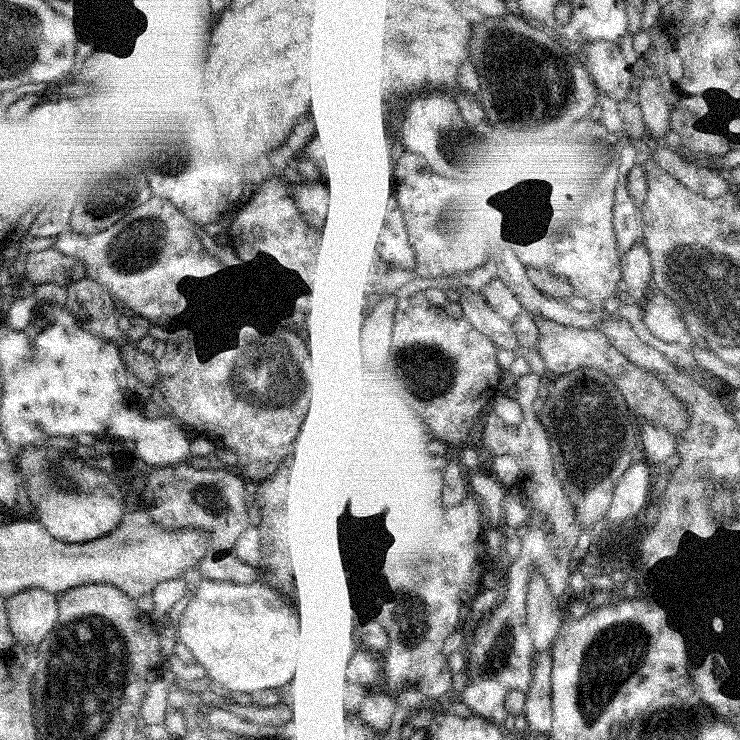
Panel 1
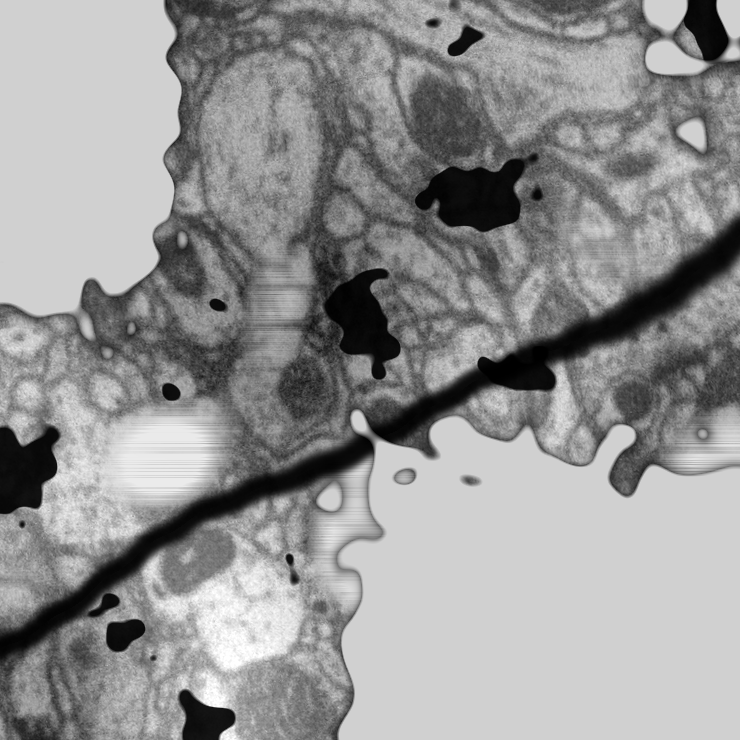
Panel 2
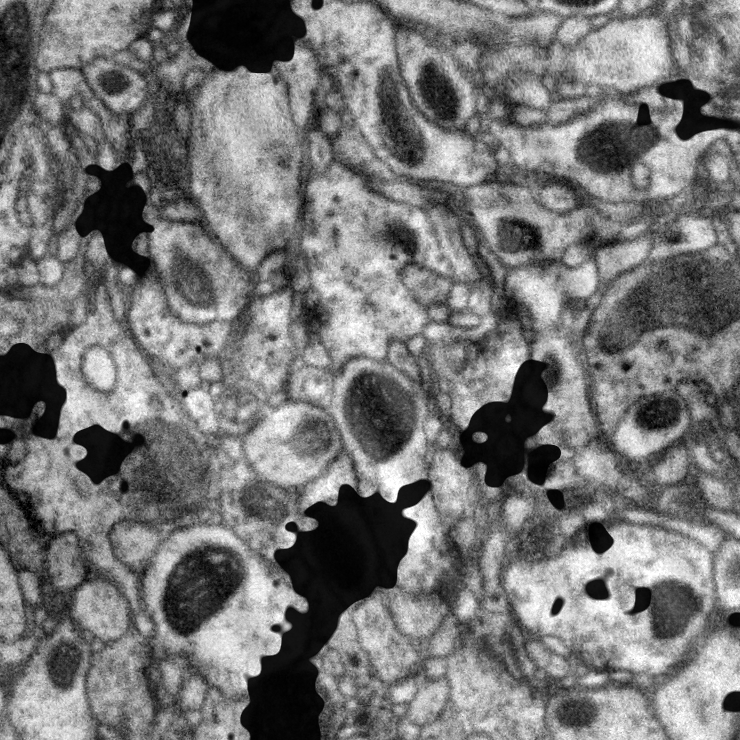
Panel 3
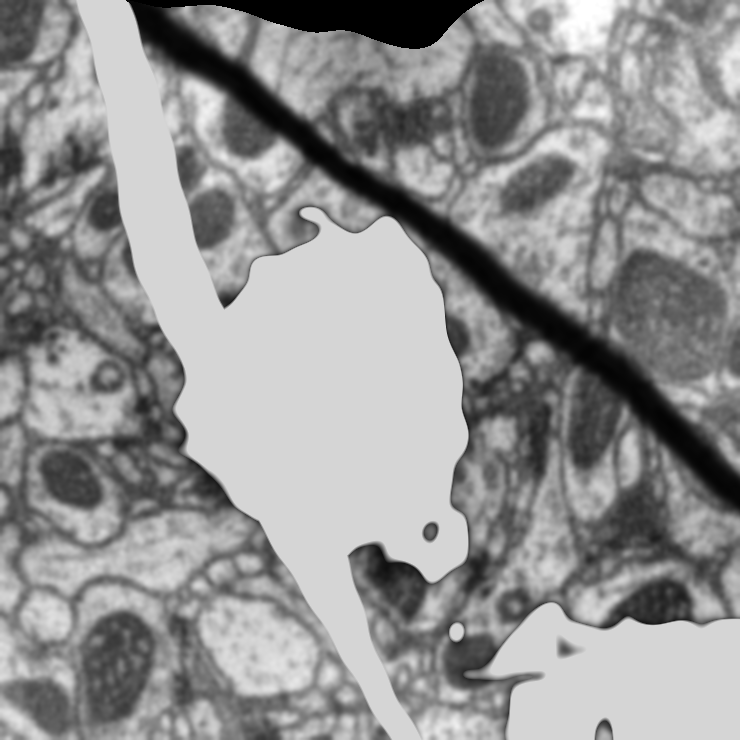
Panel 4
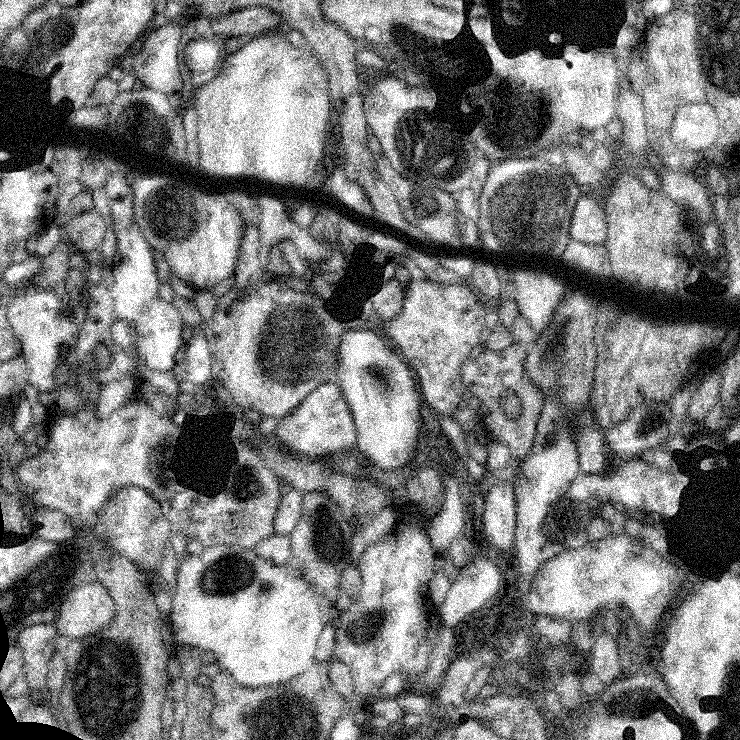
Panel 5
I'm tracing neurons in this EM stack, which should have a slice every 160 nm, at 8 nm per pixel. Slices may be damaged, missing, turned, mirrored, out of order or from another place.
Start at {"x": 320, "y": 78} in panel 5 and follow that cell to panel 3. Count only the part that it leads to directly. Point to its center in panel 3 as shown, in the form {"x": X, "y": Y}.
{"x": 247, "y": 160}

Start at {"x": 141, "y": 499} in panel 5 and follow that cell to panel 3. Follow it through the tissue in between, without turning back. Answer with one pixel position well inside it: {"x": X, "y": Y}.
{"x": 135, "y": 545}

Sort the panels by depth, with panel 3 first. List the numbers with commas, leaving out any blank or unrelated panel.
3, 2, 5, 1, 4

